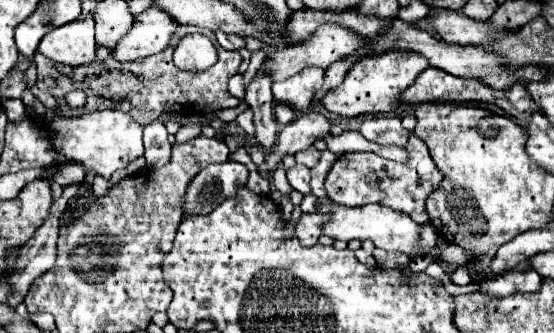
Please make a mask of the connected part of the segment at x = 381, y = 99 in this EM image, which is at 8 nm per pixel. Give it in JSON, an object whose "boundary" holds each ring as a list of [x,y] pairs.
{"boundary":[[[393,51],[381,57],[365,57],[349,67],[343,83],[327,91],[321,99],[321,105],[339,117],[357,117],[367,113],[391,113],[401,105],[401,93],[411,87],[421,71],[429,67],[429,61],[423,55],[413,51]]]}

